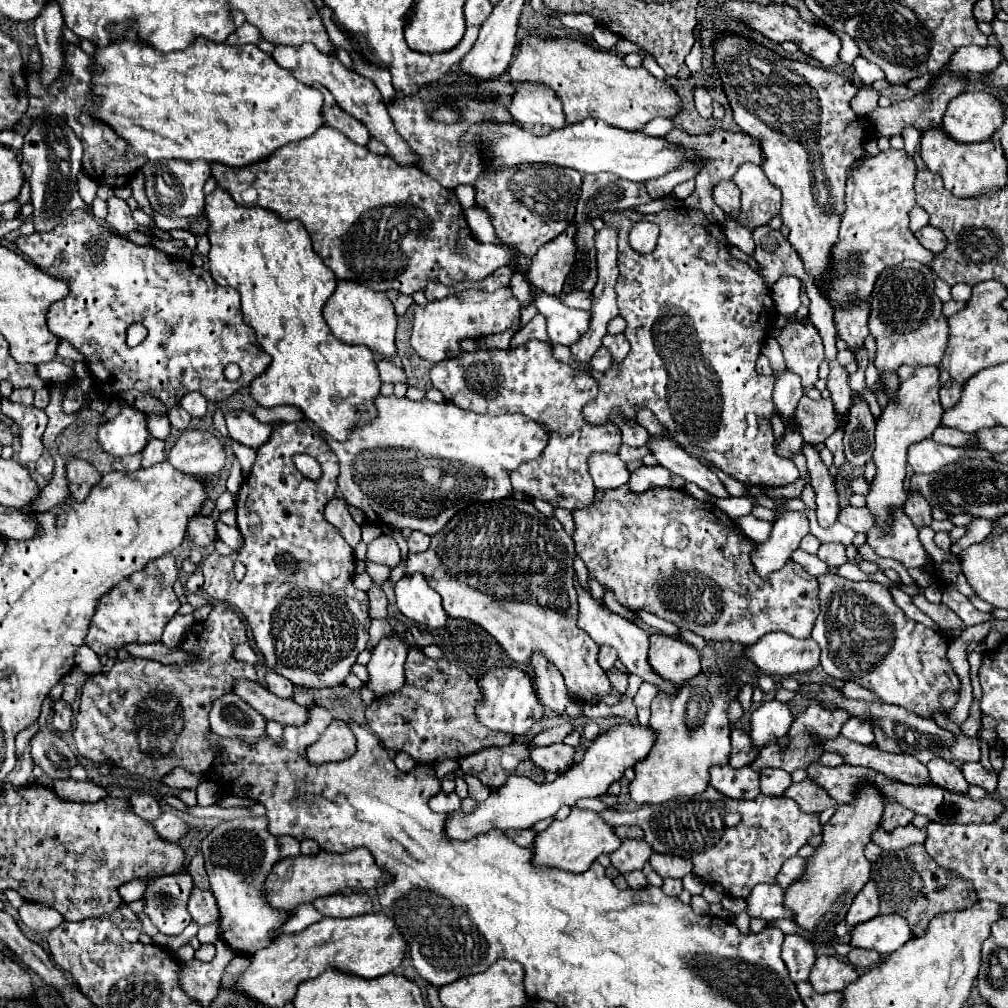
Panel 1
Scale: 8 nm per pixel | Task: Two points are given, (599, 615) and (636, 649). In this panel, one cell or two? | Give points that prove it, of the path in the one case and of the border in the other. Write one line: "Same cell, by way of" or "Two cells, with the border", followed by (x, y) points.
Same cell, by way of (627, 637)

